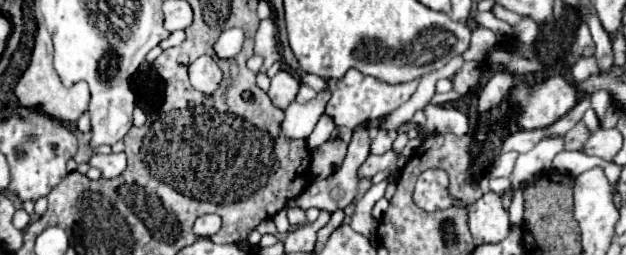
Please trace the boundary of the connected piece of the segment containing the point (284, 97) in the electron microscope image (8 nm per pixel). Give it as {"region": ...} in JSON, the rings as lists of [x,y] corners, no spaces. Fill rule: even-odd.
{"region":[[[278,71],[274,77],[272,77],[272,85],[270,85],[270,91],[268,91],[268,97],[272,99],[272,103],[284,111],[288,109],[288,105],[292,101],[296,101],[296,95],[298,95],[298,87],[300,87],[300,81],[290,75],[288,71]]]}

